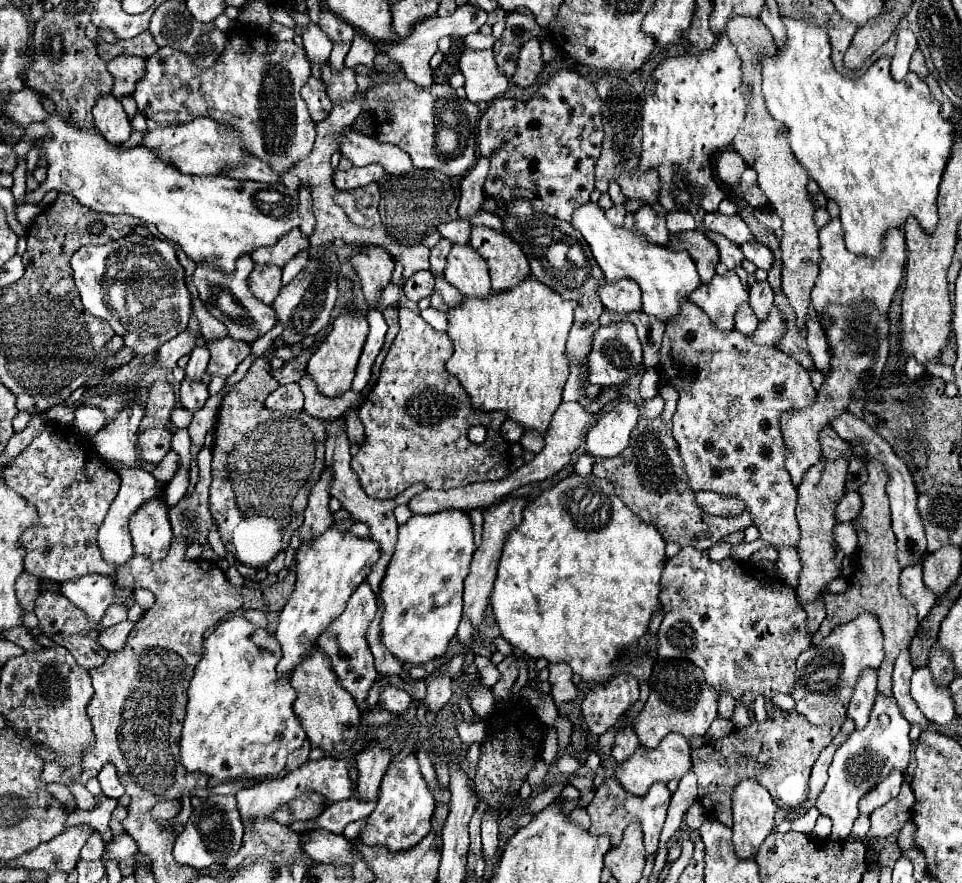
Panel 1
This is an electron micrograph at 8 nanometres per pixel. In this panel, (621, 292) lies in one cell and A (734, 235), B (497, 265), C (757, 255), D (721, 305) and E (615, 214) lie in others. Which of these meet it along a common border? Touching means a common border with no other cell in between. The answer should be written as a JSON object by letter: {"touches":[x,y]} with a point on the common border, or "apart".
{"A":"apart","B":"apart","C":"apart","D":"apart","E":"apart"}

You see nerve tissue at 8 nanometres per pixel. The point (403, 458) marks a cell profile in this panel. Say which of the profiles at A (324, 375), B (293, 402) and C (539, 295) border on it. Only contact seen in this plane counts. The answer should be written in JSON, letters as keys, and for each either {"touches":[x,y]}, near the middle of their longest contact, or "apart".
{"A":"apart","B":"apart","C":{"touches":[462,386]}}

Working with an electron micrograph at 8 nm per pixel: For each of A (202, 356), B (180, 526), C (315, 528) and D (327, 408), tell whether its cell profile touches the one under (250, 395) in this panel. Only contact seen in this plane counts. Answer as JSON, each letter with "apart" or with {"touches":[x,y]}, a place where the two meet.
{"A":"apart","B":{"touches":[209,490]},"C":{"touches":[308,498]},"D":{"touches":[314,416]}}

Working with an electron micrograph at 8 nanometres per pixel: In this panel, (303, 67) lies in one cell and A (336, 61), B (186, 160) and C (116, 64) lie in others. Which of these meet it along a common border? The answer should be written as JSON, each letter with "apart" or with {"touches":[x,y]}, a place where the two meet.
{"A":"apart","B":{"touches":[219,124]},"C":{"touches":[142,78]}}

